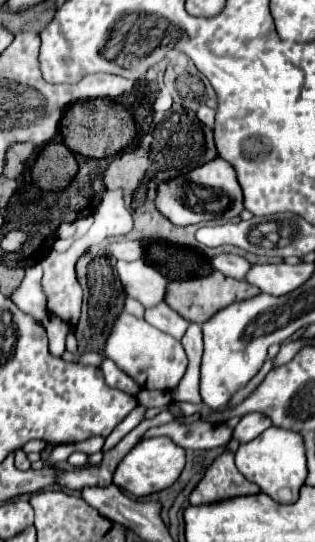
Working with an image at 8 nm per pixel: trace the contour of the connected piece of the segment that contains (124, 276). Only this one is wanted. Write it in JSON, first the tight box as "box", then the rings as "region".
{"box":[116,261,166,307],"region":[[[118,261],[116,263],[118,279],[124,287],[126,297],[140,301],[144,307],[154,307],[164,301],[166,295],[166,277],[160,275],[154,267],[138,261]]]}

